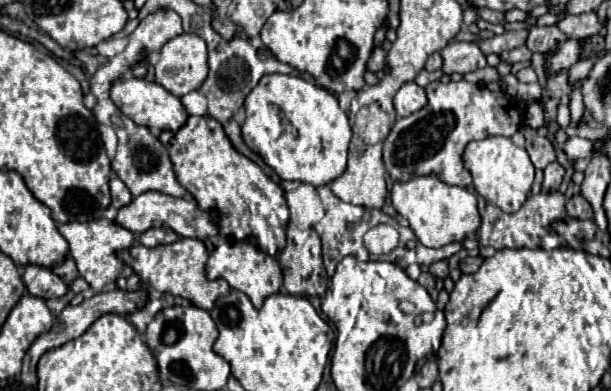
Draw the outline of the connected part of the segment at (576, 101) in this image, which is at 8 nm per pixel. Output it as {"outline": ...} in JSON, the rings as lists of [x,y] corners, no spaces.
{"outline":[[[575,89],[573,95],[571,95],[571,103],[569,103],[569,109],[571,109],[571,127],[579,125],[581,121],[581,115],[583,115],[583,95]]]}

